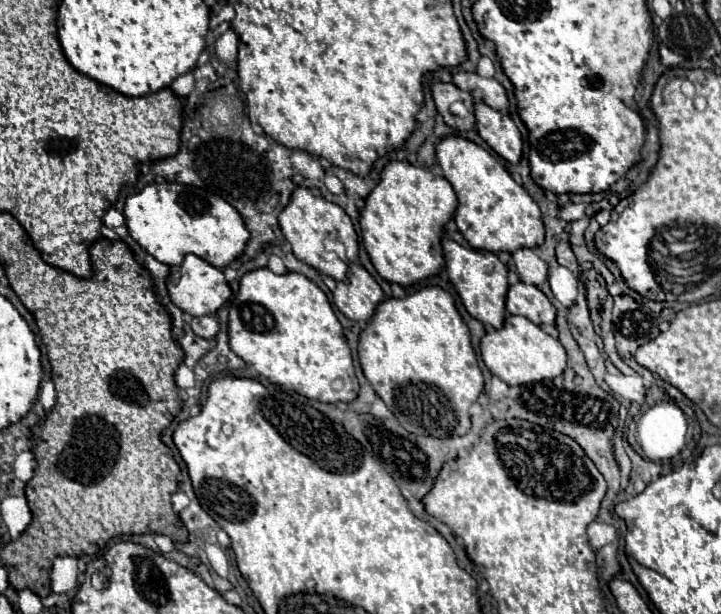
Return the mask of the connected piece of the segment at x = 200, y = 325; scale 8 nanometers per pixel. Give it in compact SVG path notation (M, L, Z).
M212 315L194 317L190 327L198 337L204 337L204 339L214 339L214 335L218 333L218 321Z

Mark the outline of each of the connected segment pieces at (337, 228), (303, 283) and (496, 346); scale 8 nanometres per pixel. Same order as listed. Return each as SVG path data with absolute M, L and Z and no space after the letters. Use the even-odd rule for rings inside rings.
M298 187L294 191L294 195L290 197L290 203L282 209L282 213L278 215L278 223L280 229L286 237L286 241L292 245L292 253L304 261L306 265L314 267L316 271L326 273L328 277L336 279L336 281L346 281L346 271L348 271L348 263L340 261L334 253L324 251L322 241L324 239L338 239L344 243L346 247L346 257L348 261L354 261L358 257L358 235L354 231L354 225L350 221L350 217L344 213L342 207L338 207L332 201L326 201L318 189L306 189L306 187Z
M268 267L246 273L240 279L240 289L228 301L228 339L230 349L252 365L262 377L292 389L304 397L324 403L352 401L360 389L352 367L352 353L342 333L342 325L336 319L324 291L300 273L276 275Z
M508 315L500 329L486 331L486 335L480 339L480 353L490 373L508 385L526 385L542 379L552 379L556 375L562 375L566 369L566 351L560 341L544 333L538 325L530 323L530 319L518 315Z

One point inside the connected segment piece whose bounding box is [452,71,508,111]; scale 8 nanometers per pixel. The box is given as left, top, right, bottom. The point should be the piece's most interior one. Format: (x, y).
(490, 91)

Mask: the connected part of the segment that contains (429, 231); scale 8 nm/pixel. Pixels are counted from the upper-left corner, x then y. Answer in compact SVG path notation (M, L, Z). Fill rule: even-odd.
M390 161L380 175L380 183L364 199L360 211L360 231L364 249L378 275L402 287L438 273L444 265L440 233L452 217L458 201L452 185L442 177L404 161Z

